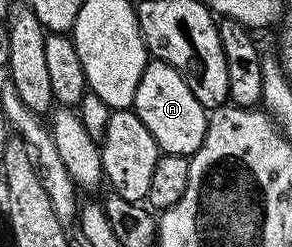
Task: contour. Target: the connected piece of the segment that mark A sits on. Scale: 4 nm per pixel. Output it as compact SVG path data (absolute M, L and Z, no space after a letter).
M148 60L141 83L137 83L133 108L163 153L190 157L201 147L207 130L208 110L197 103L193 91L189 91L189 83L185 83L185 79L169 63Z

